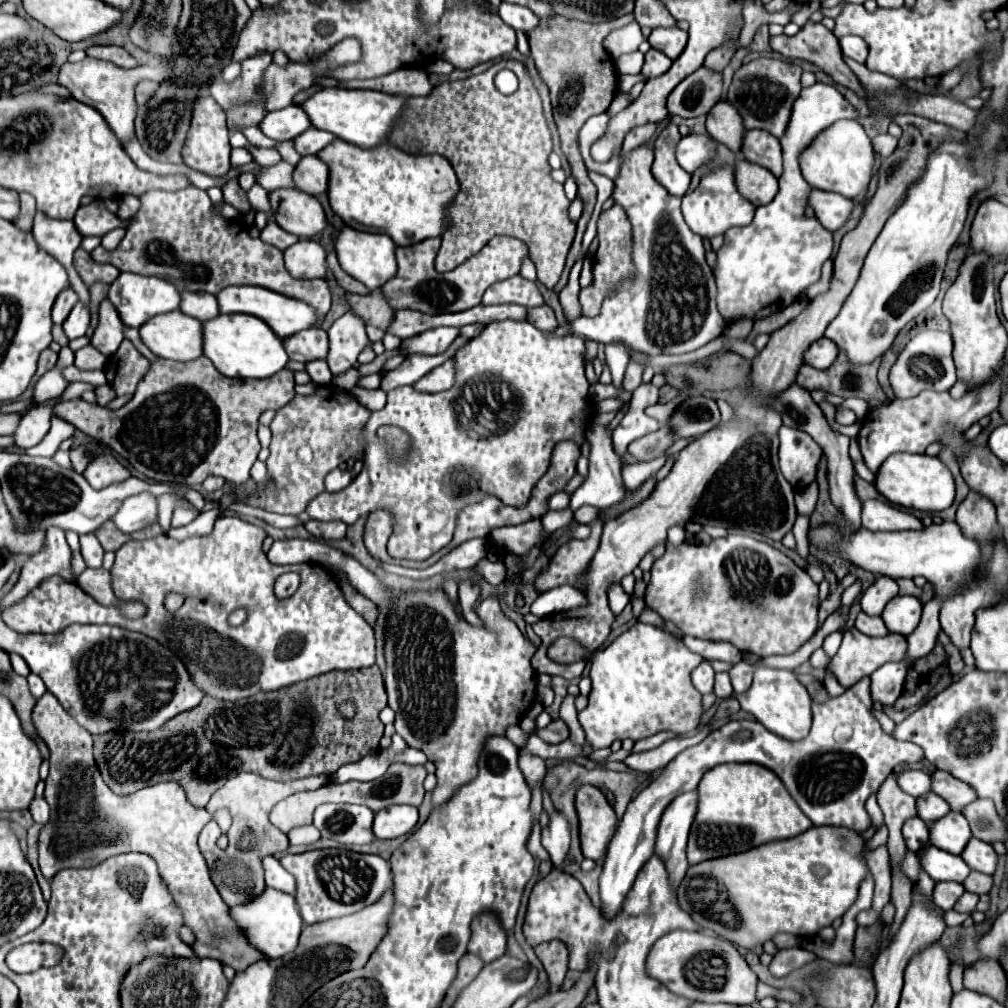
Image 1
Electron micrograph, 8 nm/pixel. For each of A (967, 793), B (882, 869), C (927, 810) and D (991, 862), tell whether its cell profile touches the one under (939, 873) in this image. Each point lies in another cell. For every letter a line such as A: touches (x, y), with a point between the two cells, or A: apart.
A: apart
B: apart
C: apart
D: touches (966, 863)

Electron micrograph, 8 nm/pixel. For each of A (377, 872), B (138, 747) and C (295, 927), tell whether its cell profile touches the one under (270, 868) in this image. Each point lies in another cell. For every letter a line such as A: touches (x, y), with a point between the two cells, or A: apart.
A: touches (289, 873)
B: apart
C: touches (280, 891)

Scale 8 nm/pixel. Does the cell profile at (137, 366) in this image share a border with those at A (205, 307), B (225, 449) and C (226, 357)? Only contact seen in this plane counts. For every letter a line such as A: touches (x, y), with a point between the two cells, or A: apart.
A: apart
B: touches (141, 378)
C: apart

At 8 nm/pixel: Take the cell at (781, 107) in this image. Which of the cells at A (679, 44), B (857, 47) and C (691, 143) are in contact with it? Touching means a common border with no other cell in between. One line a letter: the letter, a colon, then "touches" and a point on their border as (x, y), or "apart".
A: apart
B: apart
C: apart

